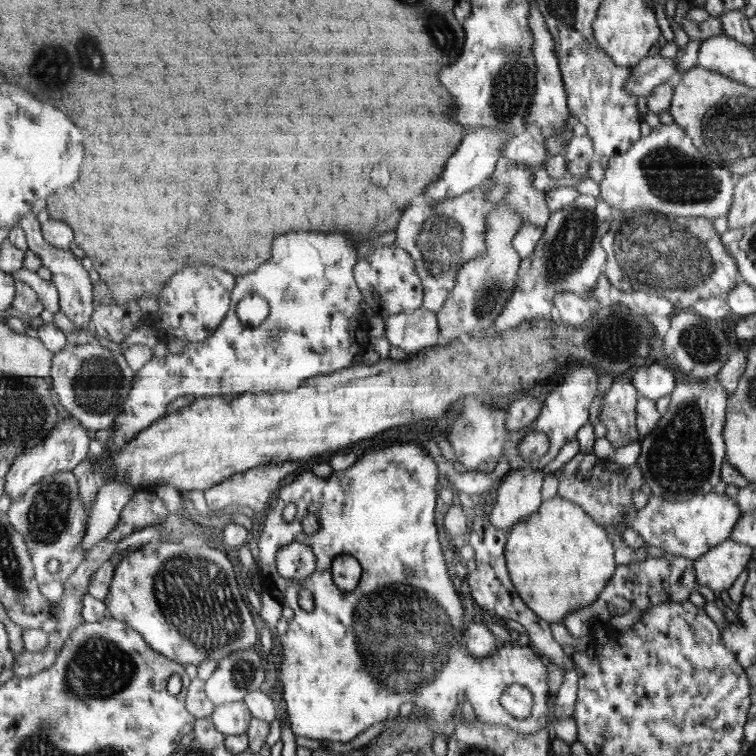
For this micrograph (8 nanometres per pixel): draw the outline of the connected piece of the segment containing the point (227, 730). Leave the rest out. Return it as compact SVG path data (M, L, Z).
M241 701L216 706L211 717L218 730L227 737L245 734L254 716L249 706Z

